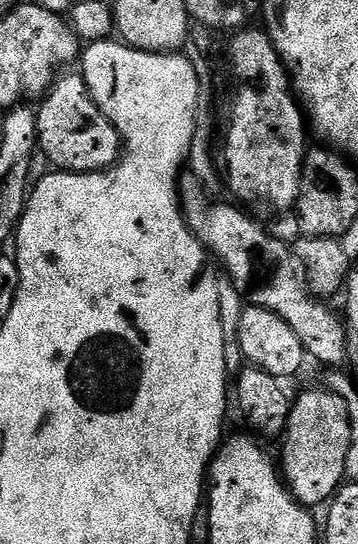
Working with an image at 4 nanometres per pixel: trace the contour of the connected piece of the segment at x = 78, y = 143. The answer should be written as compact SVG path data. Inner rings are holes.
M82 73L66 74L56 77L47 97L38 103L38 149L47 153L48 160L55 165L52 167L63 172L92 174L94 170L107 170L121 157L117 128L97 108Z

